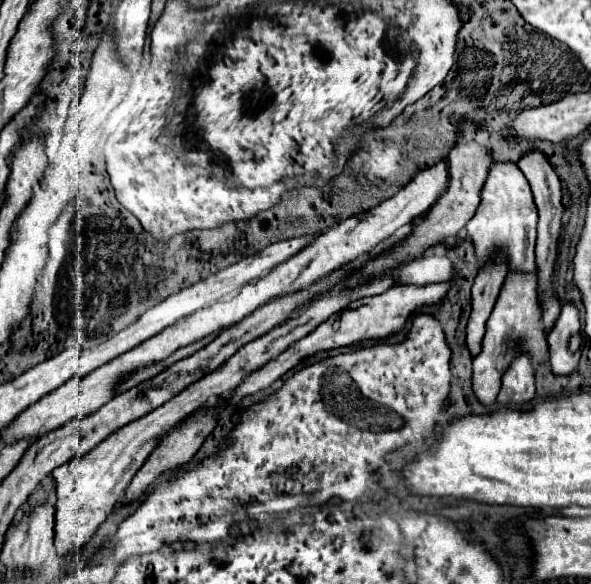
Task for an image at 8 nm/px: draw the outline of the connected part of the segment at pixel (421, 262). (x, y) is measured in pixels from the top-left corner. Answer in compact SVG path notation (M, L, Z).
M427 254L415 262L405 264L399 270L399 284L425 284L425 282L445 282L453 278L451 260L443 254Z

